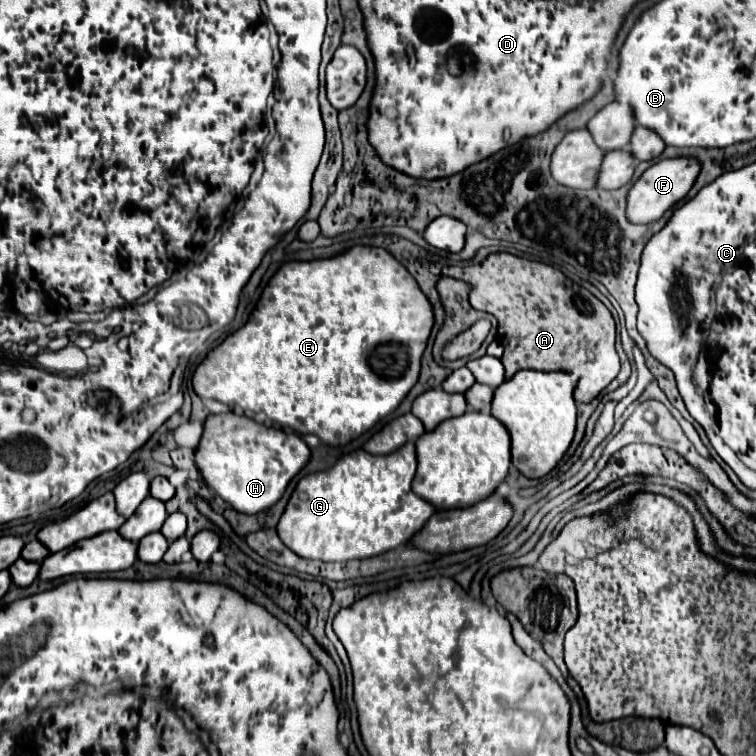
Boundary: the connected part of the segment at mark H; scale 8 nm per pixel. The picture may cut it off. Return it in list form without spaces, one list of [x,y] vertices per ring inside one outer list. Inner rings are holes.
[[[233,412],[211,414],[195,450],[195,462],[205,484],[241,514],[259,514],[277,504],[289,482],[305,468],[309,456],[311,450],[299,434],[267,428]]]

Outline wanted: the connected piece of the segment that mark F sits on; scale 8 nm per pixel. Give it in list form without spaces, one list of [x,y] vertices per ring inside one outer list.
[[[671,158],[671,160],[659,160],[651,168],[647,168],[641,178],[631,186],[627,196],[627,220],[631,224],[651,224],[659,220],[671,206],[675,206],[679,200],[687,196],[691,190],[695,176],[699,174],[699,162],[691,158]]]

